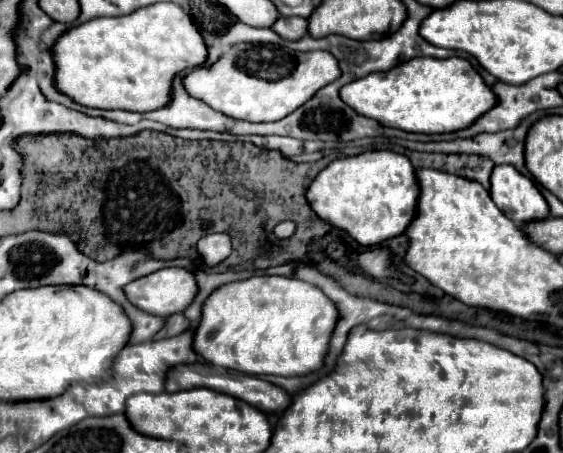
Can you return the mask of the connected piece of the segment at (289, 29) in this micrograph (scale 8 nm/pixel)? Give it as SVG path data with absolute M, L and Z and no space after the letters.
M279 17L273 31L287 41L299 41L307 35L307 19L303 17Z

